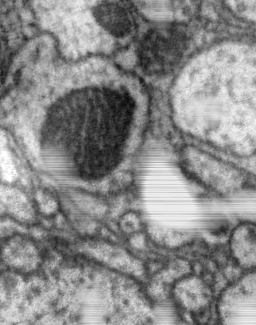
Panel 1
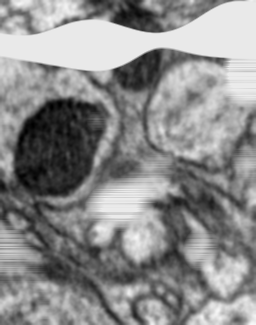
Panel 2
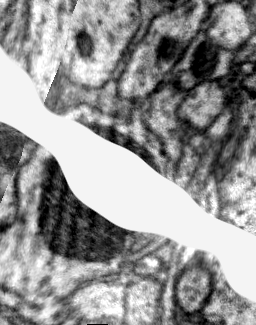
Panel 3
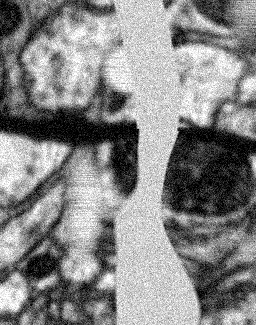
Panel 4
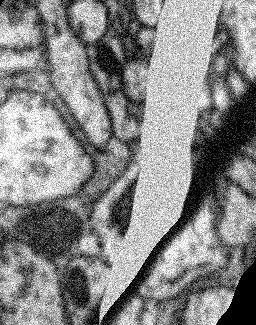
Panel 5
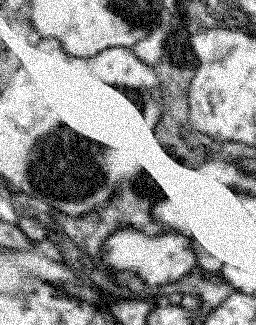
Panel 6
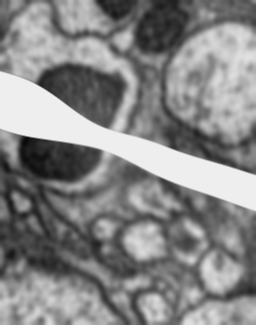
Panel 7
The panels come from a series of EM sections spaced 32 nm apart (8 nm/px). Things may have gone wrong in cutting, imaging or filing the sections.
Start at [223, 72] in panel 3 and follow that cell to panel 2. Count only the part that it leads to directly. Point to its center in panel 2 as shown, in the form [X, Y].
[190, 233]

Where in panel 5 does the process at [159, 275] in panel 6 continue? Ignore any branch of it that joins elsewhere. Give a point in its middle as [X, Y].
[139, 80]

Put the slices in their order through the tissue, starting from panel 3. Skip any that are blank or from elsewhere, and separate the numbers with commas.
3, 4, 5, 1, 7, 2, 6

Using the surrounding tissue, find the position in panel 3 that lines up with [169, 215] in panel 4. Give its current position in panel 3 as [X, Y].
[156, 152]

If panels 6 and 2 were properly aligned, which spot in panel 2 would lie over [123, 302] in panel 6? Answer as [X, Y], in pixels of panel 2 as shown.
[109, 283]

